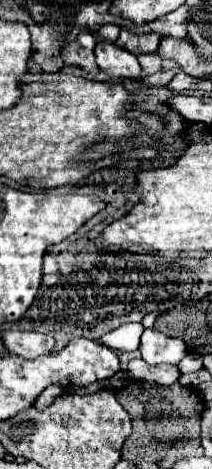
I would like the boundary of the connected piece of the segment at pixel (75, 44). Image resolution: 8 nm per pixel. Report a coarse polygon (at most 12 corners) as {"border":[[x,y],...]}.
{"border":[[84,29],[60,49],[64,63],[98,73],[96,37]]}

